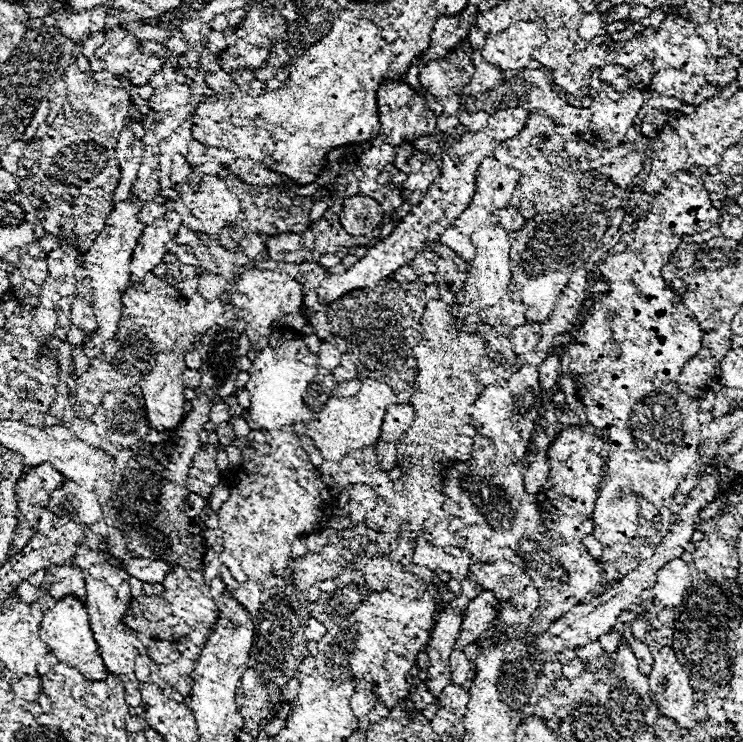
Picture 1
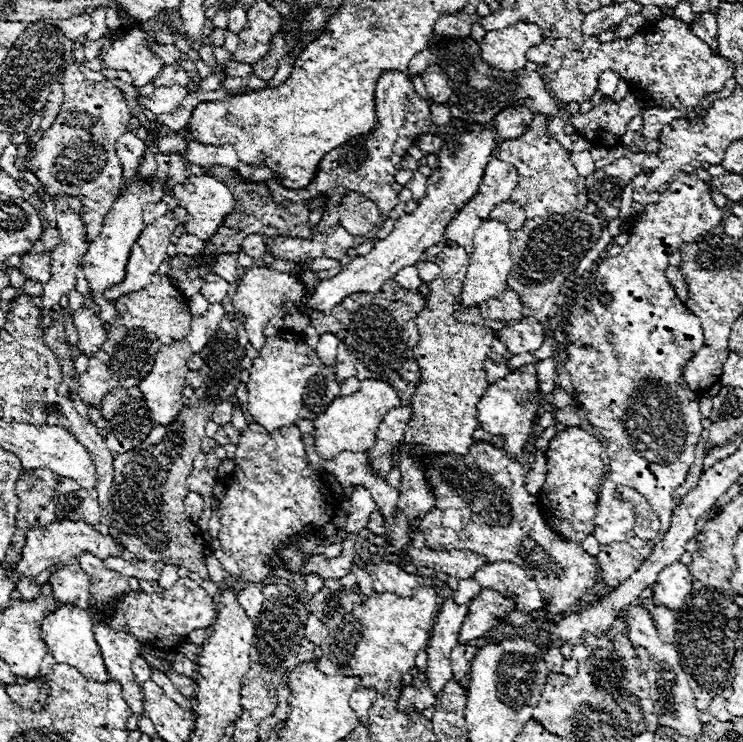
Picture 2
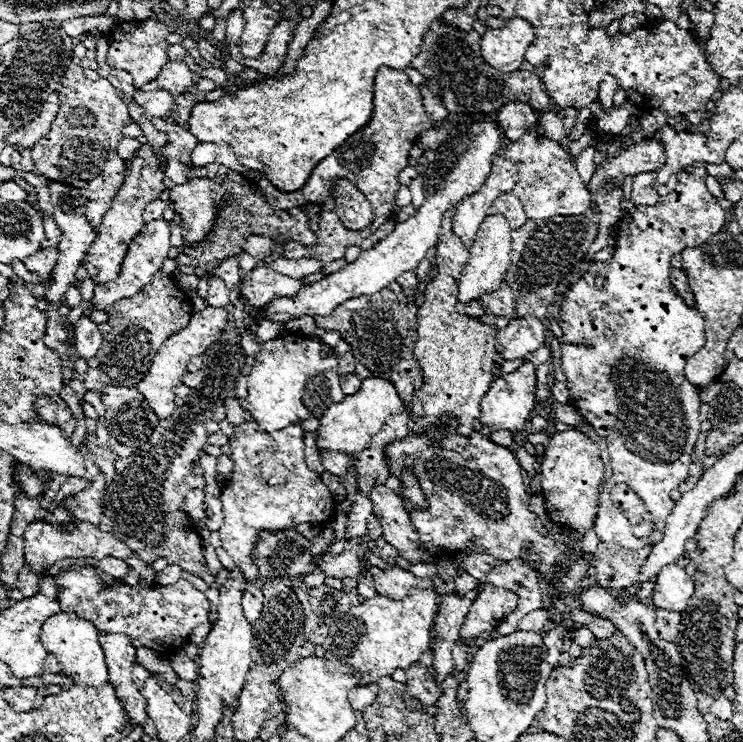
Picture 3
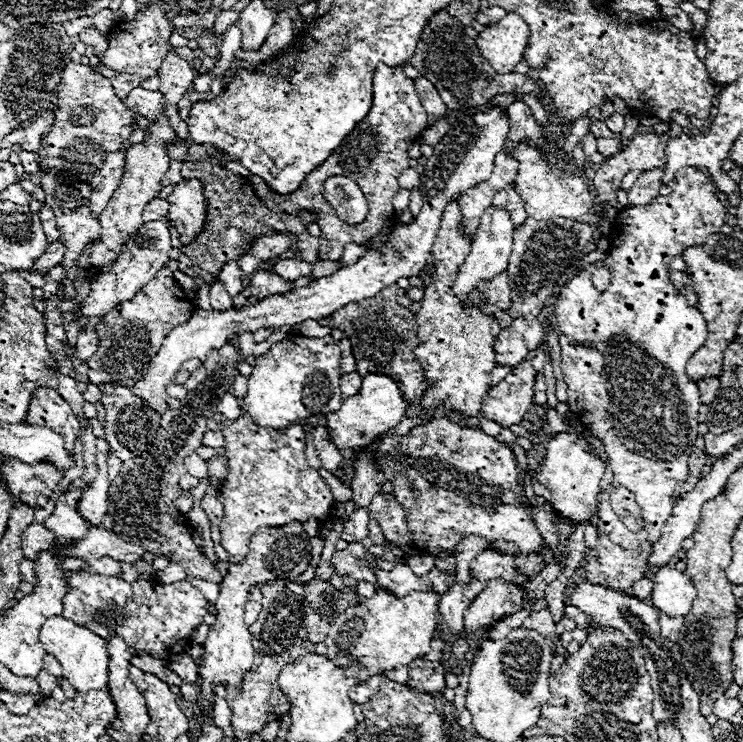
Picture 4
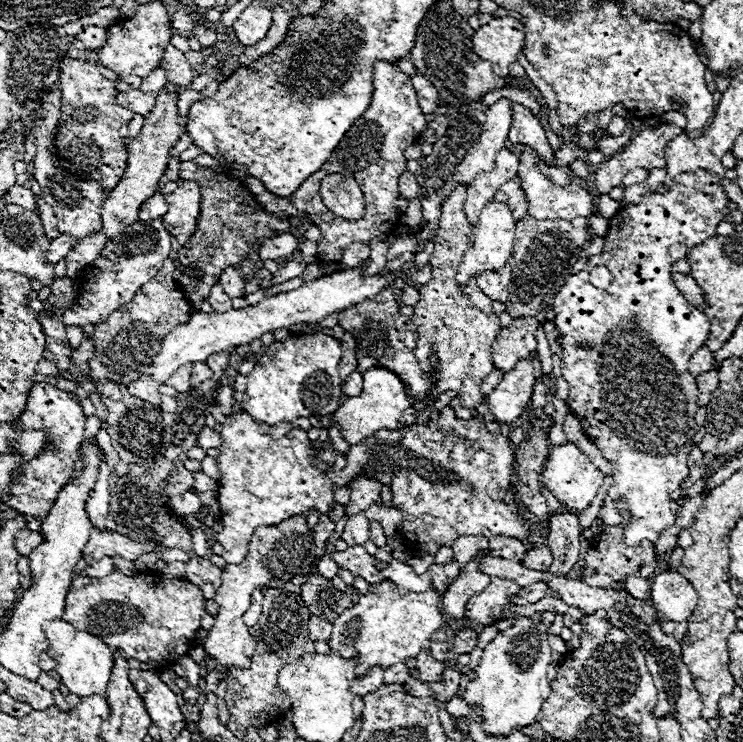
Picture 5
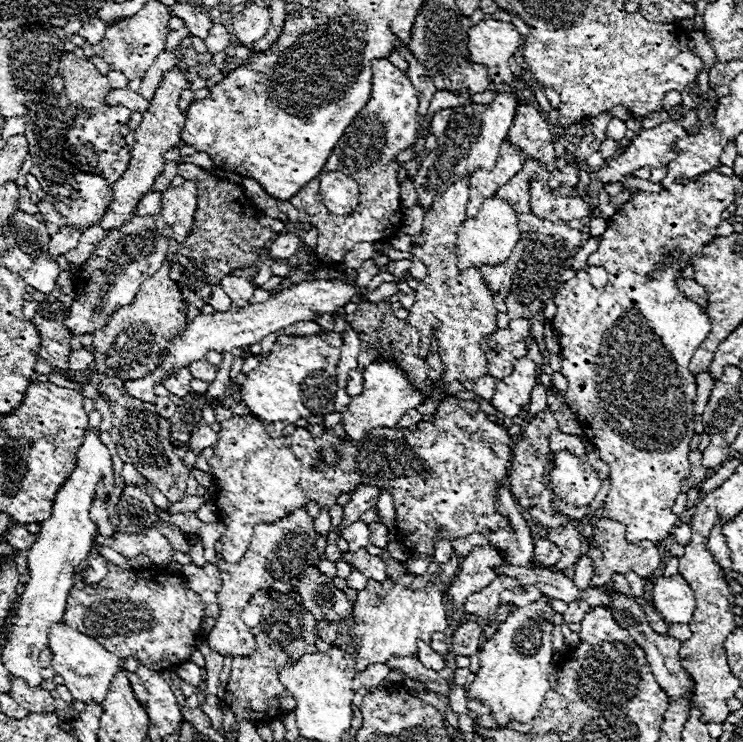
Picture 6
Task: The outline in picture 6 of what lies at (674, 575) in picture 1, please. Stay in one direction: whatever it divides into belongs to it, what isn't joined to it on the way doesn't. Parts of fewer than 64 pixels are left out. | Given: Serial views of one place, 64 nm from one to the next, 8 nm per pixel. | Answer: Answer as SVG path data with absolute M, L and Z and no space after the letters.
M680 574L658 576L652 590L652 602L666 624L688 624L696 608L694 592Z

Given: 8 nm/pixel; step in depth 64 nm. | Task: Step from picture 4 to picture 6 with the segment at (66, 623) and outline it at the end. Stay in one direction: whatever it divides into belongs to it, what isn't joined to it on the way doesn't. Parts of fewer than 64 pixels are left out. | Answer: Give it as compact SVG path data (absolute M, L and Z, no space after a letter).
M56 622L48 628L48 638L50 638L48 648L52 650L52 668L56 670L58 676L62 676L62 680L64 680L62 684L68 686L70 694L80 702L96 700L98 704L102 704L106 698L108 686L110 686L116 670L120 668L120 658L110 654L94 638L90 638L62 622Z

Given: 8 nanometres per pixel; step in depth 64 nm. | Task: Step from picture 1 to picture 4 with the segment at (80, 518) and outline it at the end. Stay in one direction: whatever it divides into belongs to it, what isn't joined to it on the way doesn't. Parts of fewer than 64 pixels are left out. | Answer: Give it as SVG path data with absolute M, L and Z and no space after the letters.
M98 476L98 482L82 490L78 512L92 526L100 526L106 510L108 510L108 478Z

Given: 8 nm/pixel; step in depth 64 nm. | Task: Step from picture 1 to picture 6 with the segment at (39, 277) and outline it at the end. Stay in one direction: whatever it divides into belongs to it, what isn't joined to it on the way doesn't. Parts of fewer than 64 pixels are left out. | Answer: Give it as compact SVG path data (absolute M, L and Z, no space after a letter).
M60 228L58 234L54 234L50 238L50 252L52 252L52 260L56 260L58 256L74 250L80 242L82 232L74 230L74 228Z

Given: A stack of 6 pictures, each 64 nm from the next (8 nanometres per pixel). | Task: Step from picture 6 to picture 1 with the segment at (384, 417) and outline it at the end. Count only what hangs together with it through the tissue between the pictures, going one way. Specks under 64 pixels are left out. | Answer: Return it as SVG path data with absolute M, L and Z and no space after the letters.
M364 380L356 396L348 396L348 398L330 396L328 404L314 416L314 420L306 422L308 436L312 438L314 446L320 450L324 460L334 460L348 454L354 448L360 448L364 444L374 444L380 436L384 412L394 400L396 394L388 384L378 380Z

